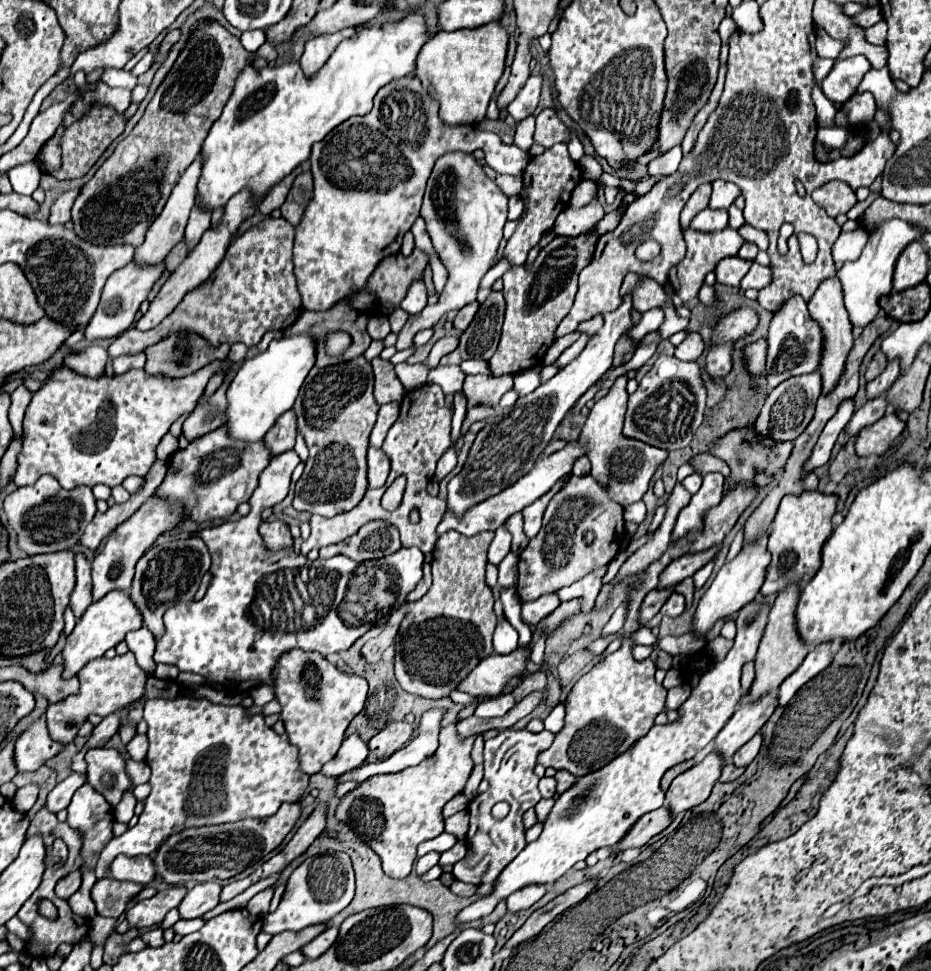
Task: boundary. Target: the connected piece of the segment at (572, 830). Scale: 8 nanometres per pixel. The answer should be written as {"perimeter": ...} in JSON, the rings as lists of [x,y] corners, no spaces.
{"perimeter":[[[756,598],[752,600],[750,604],[746,604],[740,612],[738,612],[738,618],[736,618],[736,638],[734,638],[734,648],[728,652],[728,656],[720,662],[716,662],[714,670],[708,670],[704,672],[704,676],[700,678],[700,684],[692,690],[690,698],[678,708],[678,718],[674,722],[668,722],[668,724],[654,724],[650,728],[650,732],[646,736],[642,736],[640,740],[636,740],[636,744],[626,752],[626,754],[620,754],[620,758],[612,760],[610,764],[606,764],[604,768],[600,768],[598,772],[592,772],[588,776],[582,776],[582,778],[576,778],[576,784],[572,784],[566,792],[562,792],[546,822],[544,822],[544,830],[540,834],[538,840],[530,842],[502,872],[500,876],[496,878],[496,884],[492,888],[490,894],[486,896],[480,896],[476,902],[472,902],[470,906],[466,906],[464,910],[460,910],[460,914],[456,914],[456,926],[462,926],[466,922],[472,922],[472,920],[480,920],[484,916],[488,916],[490,912],[494,912],[496,904],[500,900],[506,900],[512,892],[528,886],[528,884],[546,884],[546,886],[552,886],[560,876],[564,876],[578,860],[586,860],[586,856],[598,848],[610,848],[614,844],[620,842],[620,838],[630,830],[630,826],[646,812],[650,810],[656,810],[664,804],[664,792],[660,788],[660,778],[662,774],[678,764],[678,762],[684,762],[688,758],[694,758],[696,752],[700,752],[704,746],[708,746],[716,734],[722,730],[722,726],[730,720],[730,716],[736,712],[736,706],[740,702],[740,696],[742,696],[742,688],[740,688],[740,668],[744,662],[748,660],[754,660],[754,654],[756,654],[756,648],[758,648],[758,642],[762,638],[762,632],[764,632],[764,626],[766,626],[766,620],[768,620],[768,610],[770,606],[764,604],[762,598]]]}

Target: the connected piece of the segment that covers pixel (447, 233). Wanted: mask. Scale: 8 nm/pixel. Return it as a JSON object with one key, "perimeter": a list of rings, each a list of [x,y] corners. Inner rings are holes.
{"perimeter":[[[450,152],[440,156],[434,164],[420,214],[426,220],[426,230],[450,276],[440,300],[434,306],[426,306],[420,314],[408,318],[398,334],[396,350],[412,348],[418,330],[432,328],[446,312],[460,310],[462,306],[476,300],[478,284],[482,276],[494,266],[498,254],[502,228],[508,218],[508,196],[494,180],[484,174],[482,166],[472,154]]]}

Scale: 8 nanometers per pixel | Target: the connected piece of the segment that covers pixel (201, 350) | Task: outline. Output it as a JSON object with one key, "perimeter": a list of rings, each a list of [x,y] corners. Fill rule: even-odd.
{"perimeter":[[[188,332],[174,334],[146,350],[148,362],[144,370],[148,374],[164,374],[170,378],[172,376],[182,378],[214,360],[226,358],[228,350],[230,350],[228,344],[214,348],[196,334],[188,334]]]}

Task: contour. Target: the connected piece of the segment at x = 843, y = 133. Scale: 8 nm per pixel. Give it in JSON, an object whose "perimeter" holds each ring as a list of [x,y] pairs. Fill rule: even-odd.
{"perimeter":[[[840,127],[817,128],[816,140],[829,148],[841,148],[849,139],[850,131]]]}

